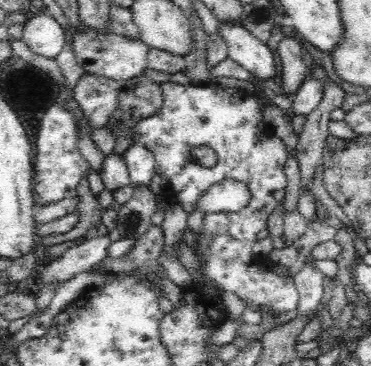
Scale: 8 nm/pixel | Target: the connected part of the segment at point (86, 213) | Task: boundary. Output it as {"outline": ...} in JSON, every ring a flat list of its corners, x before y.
{"outline":[[86,173,83,175,83,179,81,179,81,181,78,183,76,197,78,197,76,211,79,214,79,220,77,221,76,225,70,231,67,231,64,234,53,233,47,236,43,236,42,238,38,239,36,246,38,245,38,242,41,242,43,245,52,246,66,241,76,240,82,235,85,235,89,229,95,229,95,227,97,227,97,225,102,222,101,206,99,206,99,203,97,202,98,198,95,198,91,192,91,187,89,187]]}

